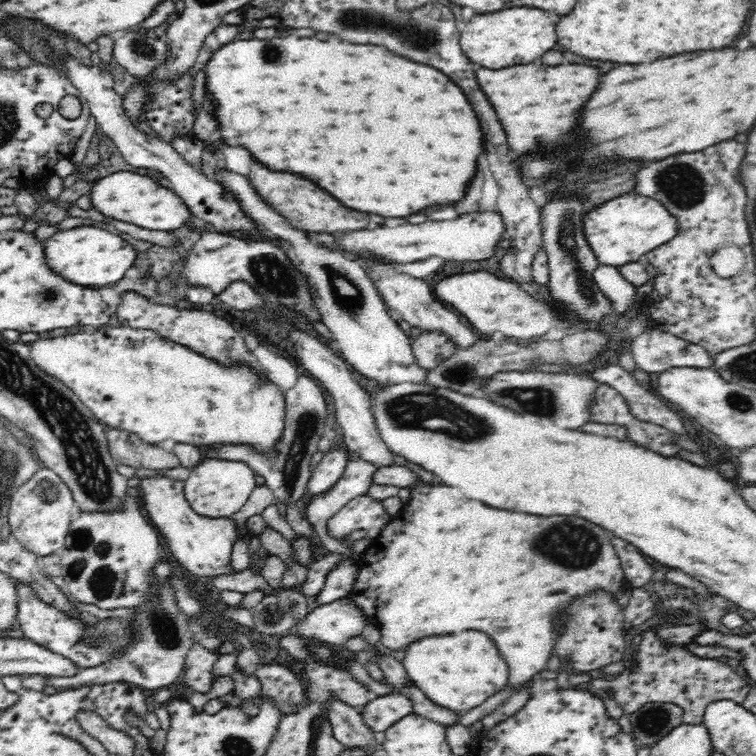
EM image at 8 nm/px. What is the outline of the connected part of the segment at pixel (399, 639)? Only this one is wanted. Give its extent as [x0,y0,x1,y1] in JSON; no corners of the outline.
[350,484,633,728]

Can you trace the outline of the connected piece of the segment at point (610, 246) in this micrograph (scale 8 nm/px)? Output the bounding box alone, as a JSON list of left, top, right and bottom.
[584,193,679,268]

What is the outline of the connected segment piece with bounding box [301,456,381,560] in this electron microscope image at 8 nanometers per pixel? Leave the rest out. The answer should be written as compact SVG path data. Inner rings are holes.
M358 457L356 460L349 460L344 471L344 476L338 480L338 484L328 494L322 496L311 496L301 505L305 518L312 525L312 529L322 542L322 548L326 548L329 552L340 552L340 557L343 559L351 558L350 550L344 542L340 542L339 538L334 538L328 534L328 520L332 518L343 506L346 506L353 498L366 494L370 487L374 484L374 475L379 471L381 466L372 461Z

